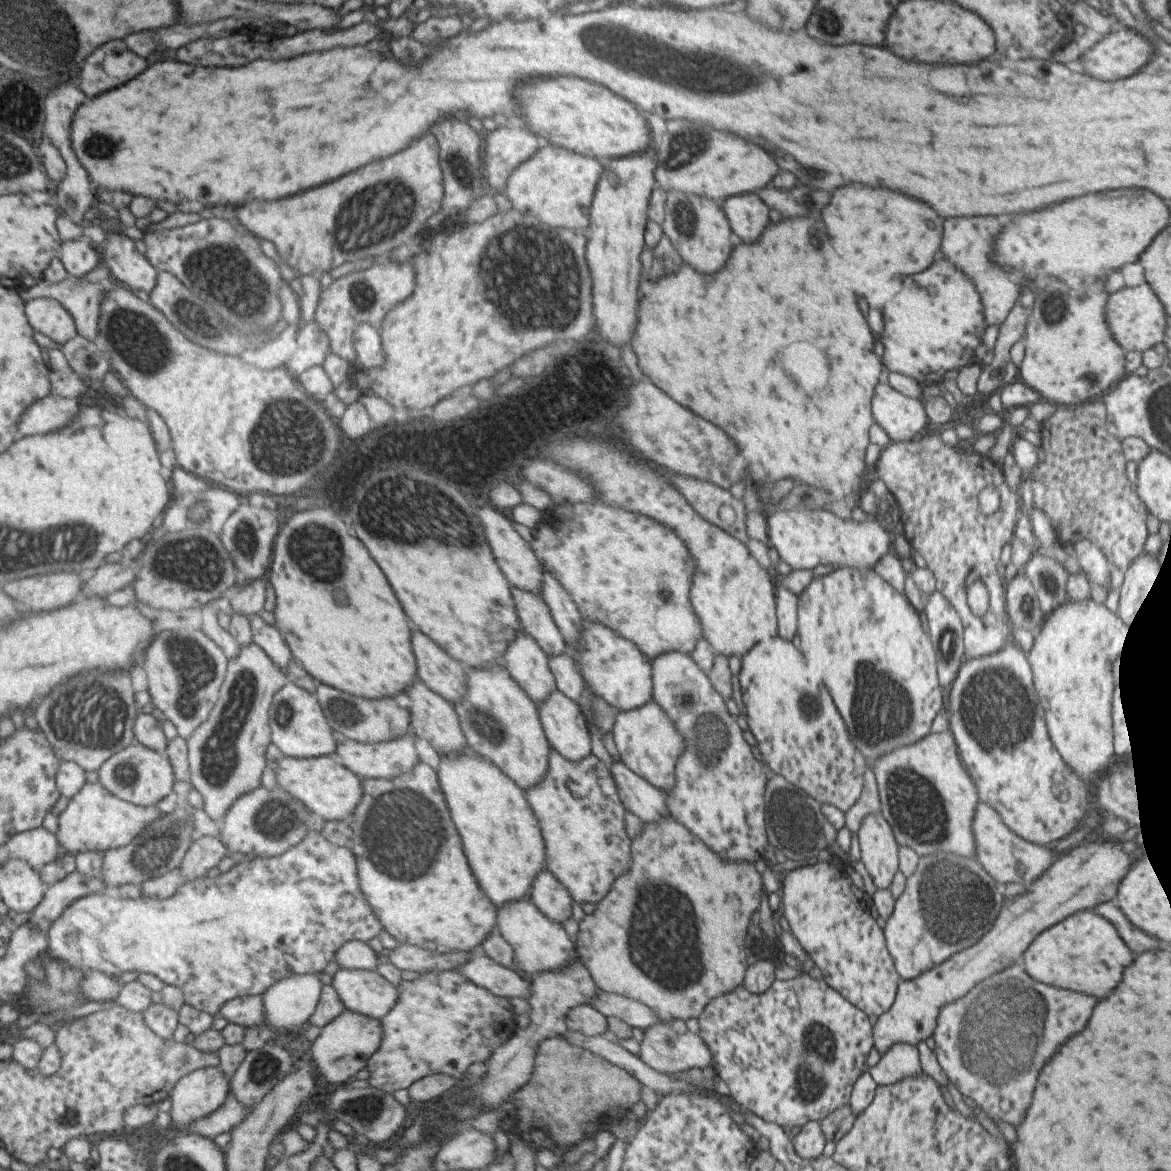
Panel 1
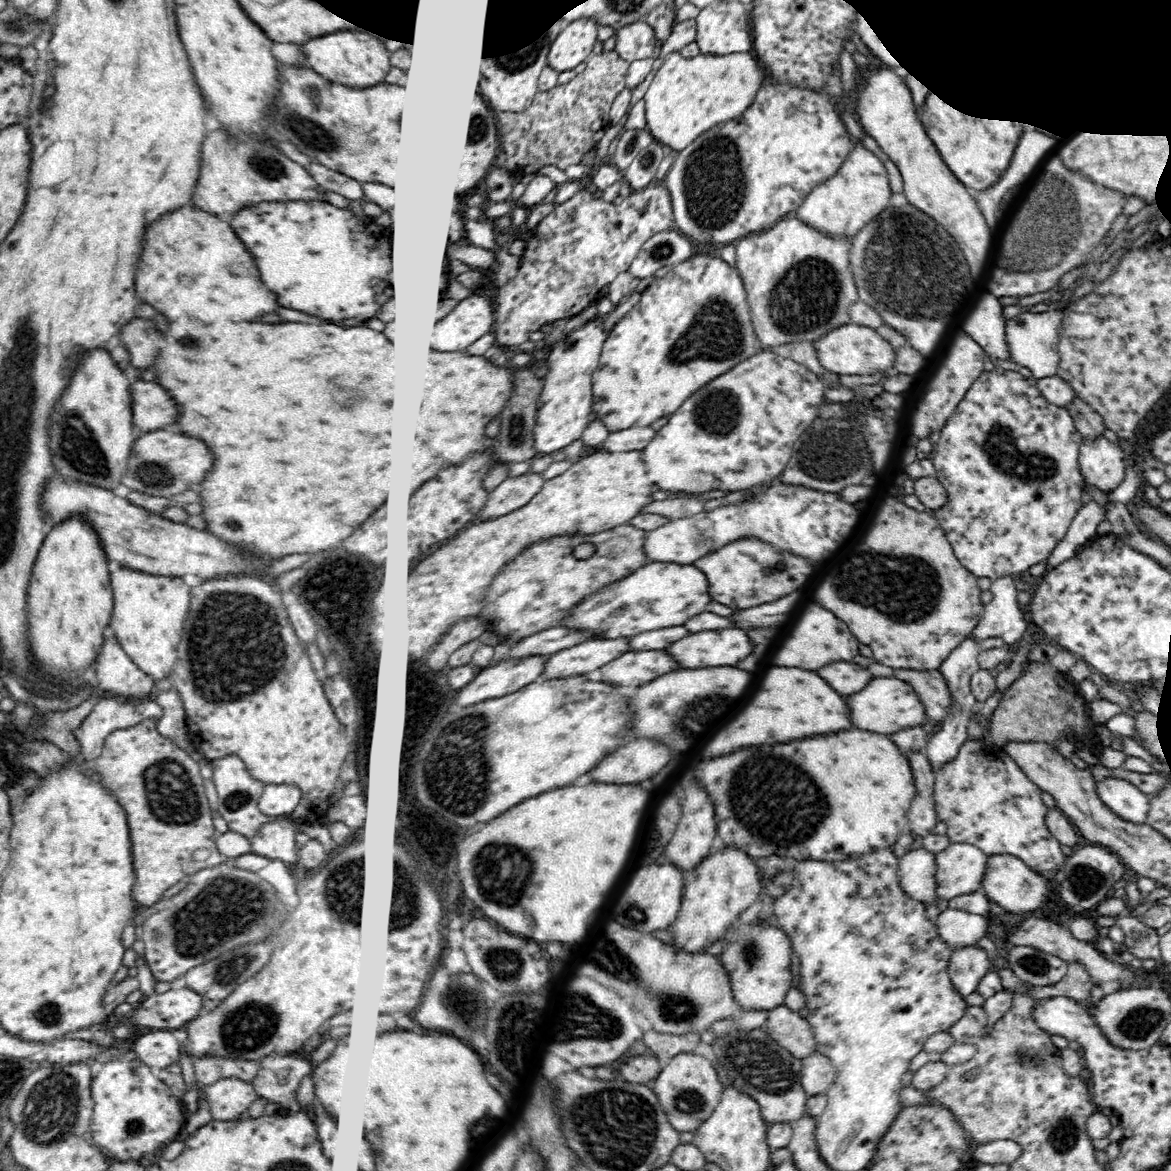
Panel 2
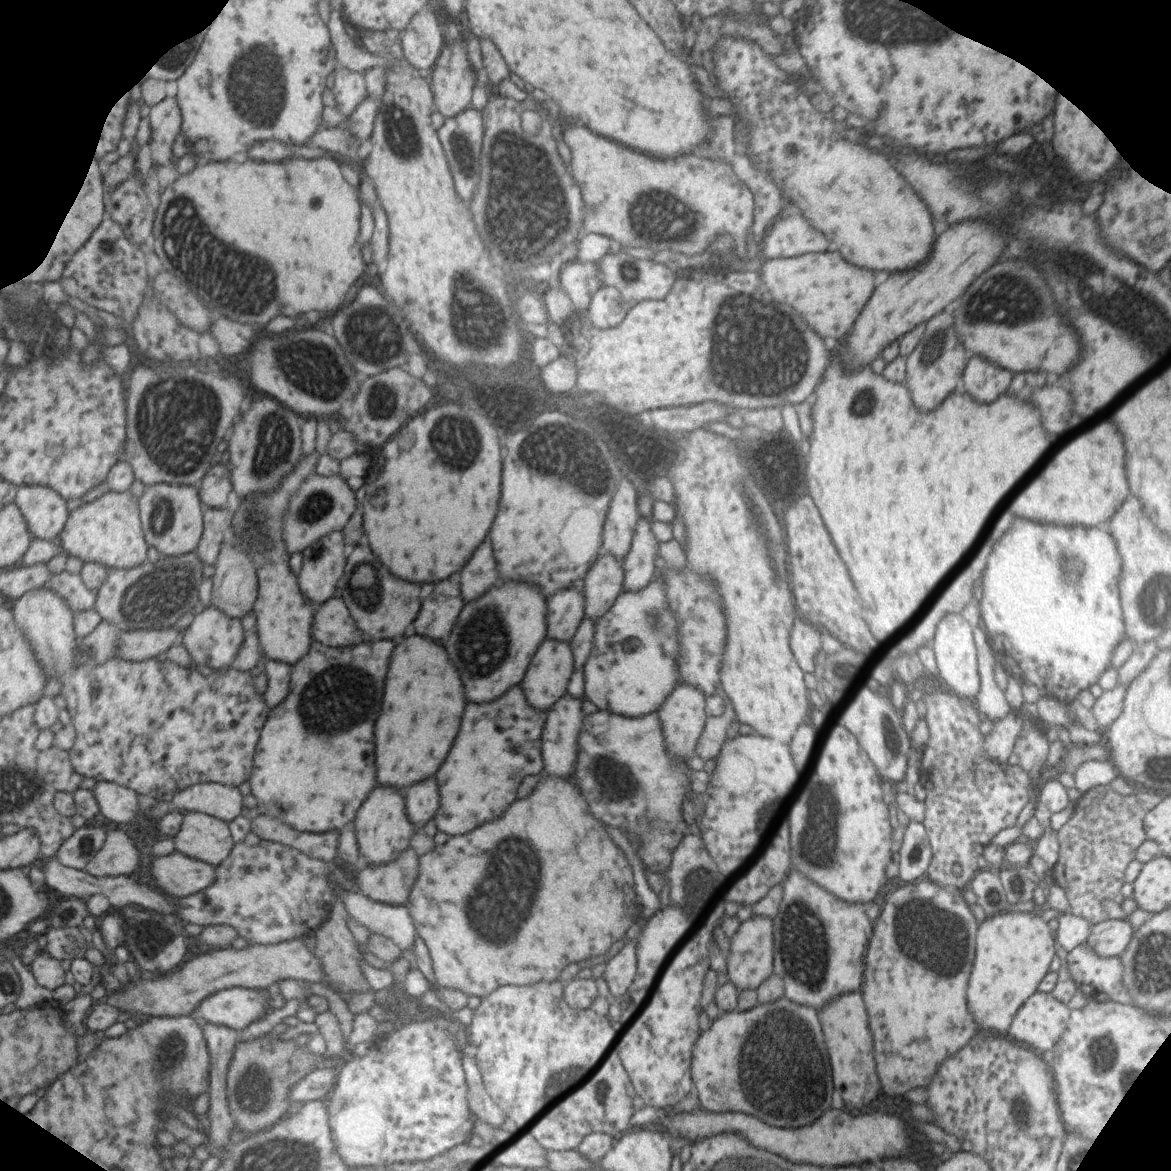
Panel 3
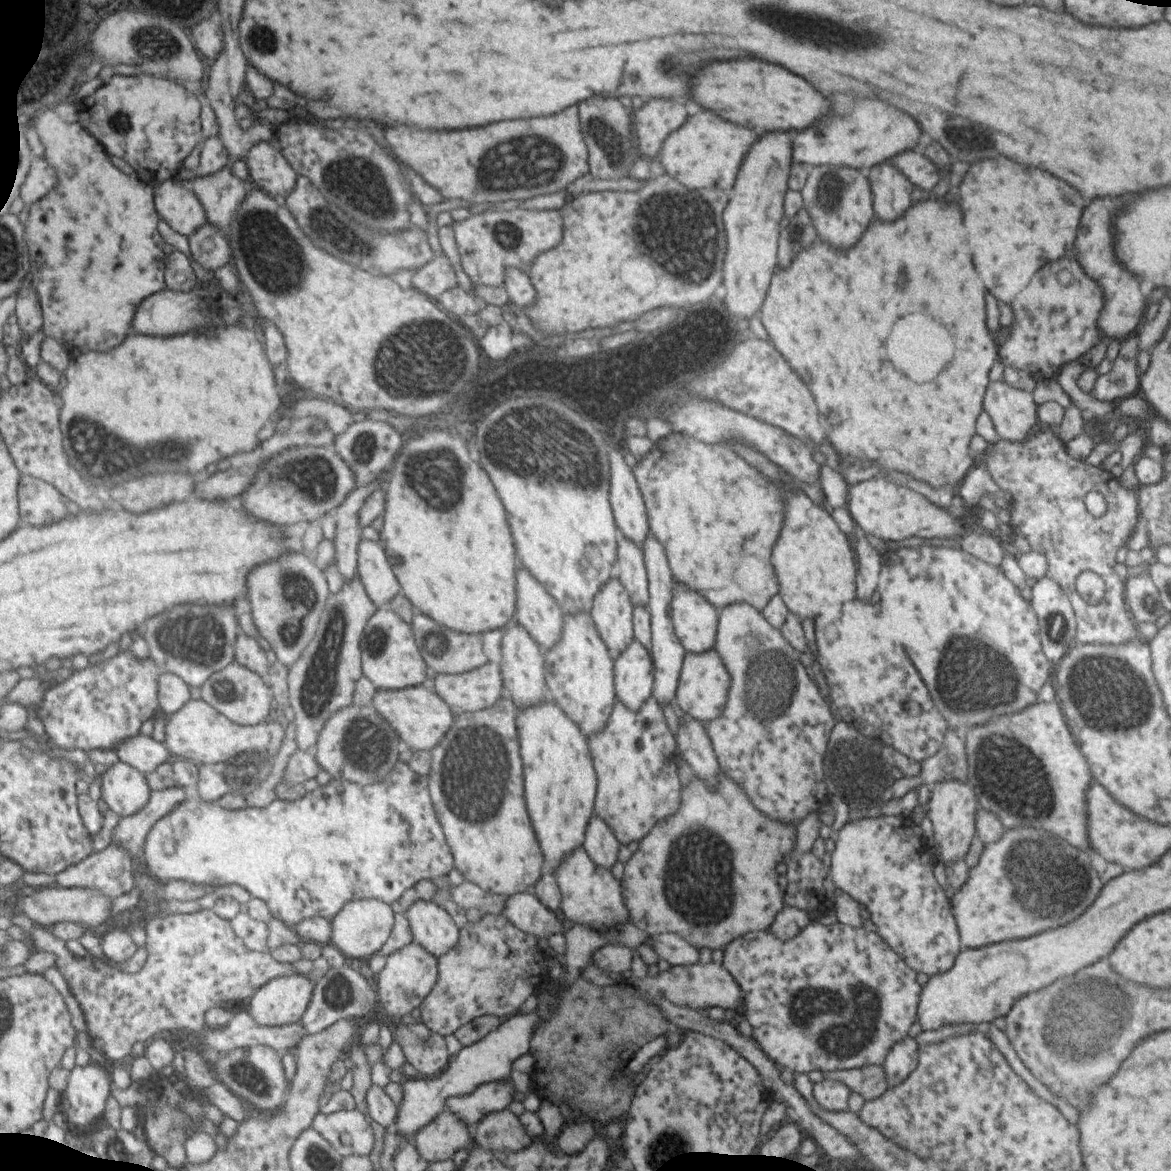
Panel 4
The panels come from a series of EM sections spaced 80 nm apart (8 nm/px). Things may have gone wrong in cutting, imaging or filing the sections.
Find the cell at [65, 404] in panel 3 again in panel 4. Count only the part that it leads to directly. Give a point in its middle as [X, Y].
[100, 708]

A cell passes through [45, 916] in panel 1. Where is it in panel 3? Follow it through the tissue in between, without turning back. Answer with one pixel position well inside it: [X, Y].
[72, 588]

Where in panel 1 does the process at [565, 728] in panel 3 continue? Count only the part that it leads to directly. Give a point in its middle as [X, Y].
[643, 801]

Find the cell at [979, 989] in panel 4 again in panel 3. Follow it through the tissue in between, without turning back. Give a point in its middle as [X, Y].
[835, 1138]

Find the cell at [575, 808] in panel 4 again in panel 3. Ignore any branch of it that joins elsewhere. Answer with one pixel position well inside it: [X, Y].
[413, 731]

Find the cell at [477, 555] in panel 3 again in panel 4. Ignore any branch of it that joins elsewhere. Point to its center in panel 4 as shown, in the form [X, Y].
[537, 612]

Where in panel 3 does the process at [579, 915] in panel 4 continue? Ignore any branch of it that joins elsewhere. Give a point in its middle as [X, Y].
[383, 830]

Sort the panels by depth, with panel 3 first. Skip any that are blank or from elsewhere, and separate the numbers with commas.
3, 2, 1, 4

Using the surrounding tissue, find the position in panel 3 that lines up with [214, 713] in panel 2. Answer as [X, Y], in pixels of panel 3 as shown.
[718, 302]

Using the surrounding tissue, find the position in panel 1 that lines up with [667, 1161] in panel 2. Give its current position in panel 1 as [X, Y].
[61, 760]

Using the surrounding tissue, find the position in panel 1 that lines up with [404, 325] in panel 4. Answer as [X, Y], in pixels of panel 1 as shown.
[275, 408]

